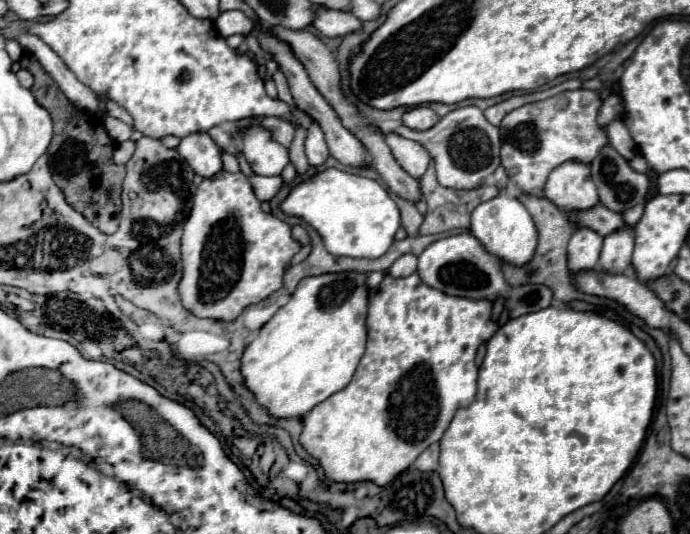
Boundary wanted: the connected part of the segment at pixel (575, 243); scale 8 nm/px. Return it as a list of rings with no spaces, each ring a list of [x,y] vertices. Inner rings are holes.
[[[576,229],[570,239],[570,271],[594,269],[602,249],[602,237],[592,229]]]

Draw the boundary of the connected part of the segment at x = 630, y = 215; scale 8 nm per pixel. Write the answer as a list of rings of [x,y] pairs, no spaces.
[[[636,205],[636,207],[632,207],[632,209],[626,209],[626,211],[622,213],[624,223],[626,223],[626,225],[630,225],[630,227],[634,227],[634,225],[640,221],[642,211],[644,211],[644,205]]]

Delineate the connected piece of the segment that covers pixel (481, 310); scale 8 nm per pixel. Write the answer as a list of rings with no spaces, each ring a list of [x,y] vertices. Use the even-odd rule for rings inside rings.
[[[412,273],[404,279],[386,275],[376,291],[370,291],[366,325],[368,345],[352,381],[304,415],[300,443],[320,461],[326,477],[332,481],[374,481],[376,485],[388,485],[424,449],[440,441],[460,407],[468,407],[474,401],[478,379],[476,351],[480,343],[486,343],[498,331],[498,323],[492,319],[490,301],[448,297],[438,289],[428,289],[420,281],[420,275]]]

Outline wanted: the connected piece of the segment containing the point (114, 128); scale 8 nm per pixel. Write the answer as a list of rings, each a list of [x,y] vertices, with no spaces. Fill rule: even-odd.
[[[110,115],[104,117],[104,127],[106,127],[106,131],[108,131],[116,141],[126,141],[126,139],[130,139],[130,133],[134,131],[130,125],[126,125],[126,123],[122,123],[120,119],[114,119],[114,117],[110,117]]]

